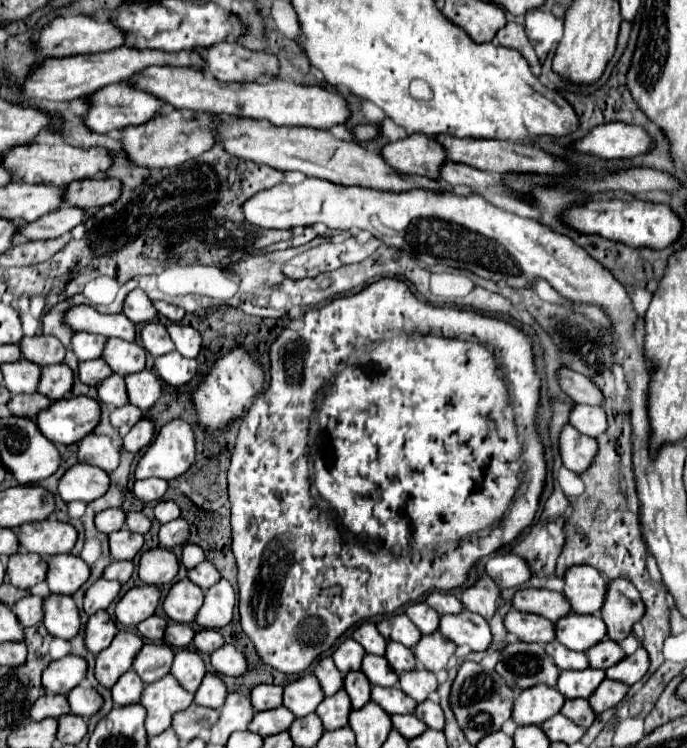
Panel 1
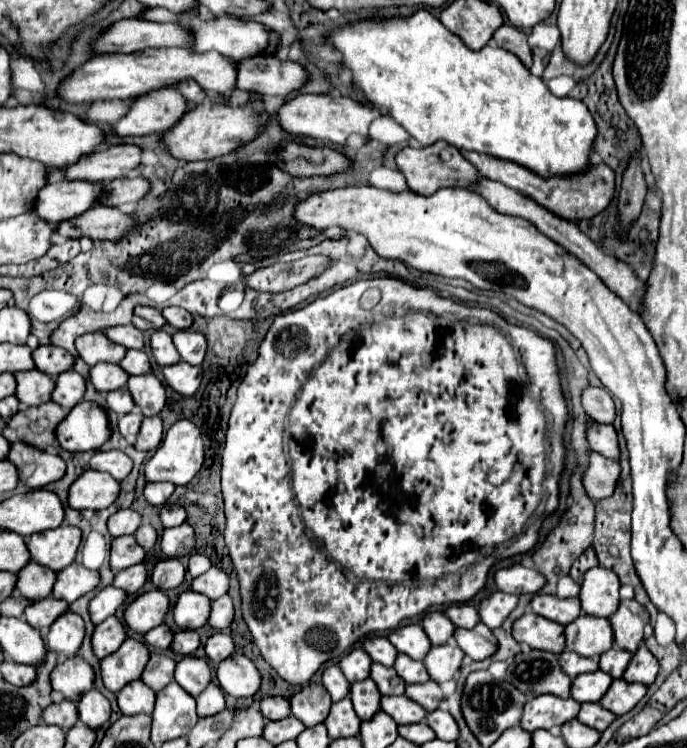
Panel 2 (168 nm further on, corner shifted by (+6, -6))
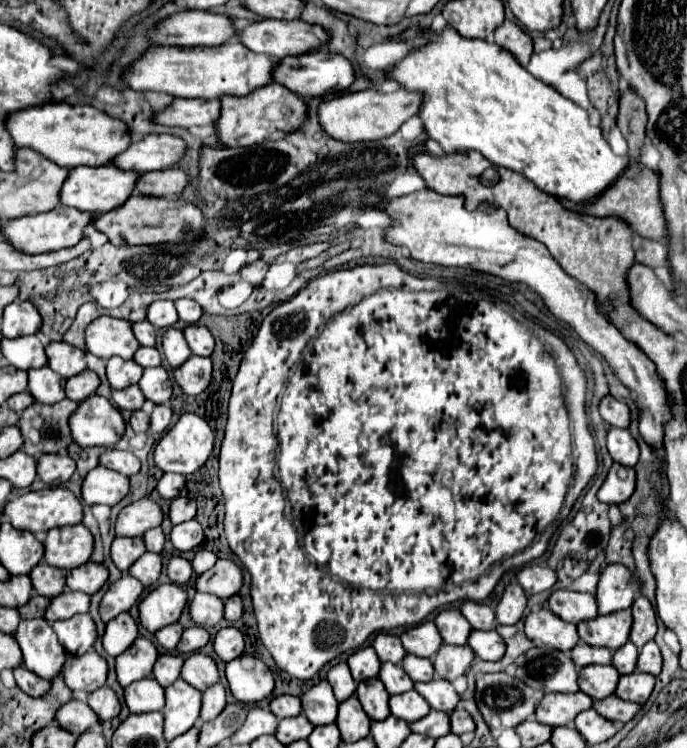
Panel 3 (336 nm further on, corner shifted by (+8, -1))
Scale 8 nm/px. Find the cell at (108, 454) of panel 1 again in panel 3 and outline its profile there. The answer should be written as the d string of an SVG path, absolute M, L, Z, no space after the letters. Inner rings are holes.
M107 448L101 456L99 456L99 464L107 466L123 476L133 476L139 472L141 464L137 460L137 456L133 452L127 450L115 450L115 448Z

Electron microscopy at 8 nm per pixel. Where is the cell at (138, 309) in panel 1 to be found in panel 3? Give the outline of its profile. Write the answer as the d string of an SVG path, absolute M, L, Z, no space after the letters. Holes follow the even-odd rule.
M157 300L151 302L147 308L147 320L155 326L155 328L171 328L177 322L177 312L171 300Z

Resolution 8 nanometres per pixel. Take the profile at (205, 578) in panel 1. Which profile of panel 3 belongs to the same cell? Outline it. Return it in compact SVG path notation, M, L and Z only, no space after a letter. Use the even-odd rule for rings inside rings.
M217 560L211 570L197 576L195 588L197 592L215 594L225 600L239 592L241 580L243 580L241 568L233 560Z

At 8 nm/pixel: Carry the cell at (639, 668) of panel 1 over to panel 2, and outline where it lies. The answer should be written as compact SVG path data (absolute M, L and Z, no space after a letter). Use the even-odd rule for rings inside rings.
M641 643L639 651L633 655L623 679L627 681L637 681L637 683L643 683L643 685L651 685L655 681L659 673L659 661L653 657L653 653Z

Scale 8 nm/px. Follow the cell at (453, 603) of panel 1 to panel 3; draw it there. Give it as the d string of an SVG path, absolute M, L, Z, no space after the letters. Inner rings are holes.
M463 602L459 606L459 612L469 620L469 624L475 630L491 630L495 624L493 618L493 610L485 604L477 604L477 602Z

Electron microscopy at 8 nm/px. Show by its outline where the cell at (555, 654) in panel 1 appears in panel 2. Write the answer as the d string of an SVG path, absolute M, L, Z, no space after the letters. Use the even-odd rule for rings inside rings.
M563 651L561 657L559 657L559 665L563 667L563 671L565 671L567 675L571 675L571 679L577 677L577 675L581 675L581 673L589 673L589 671L599 669L597 659L581 657L581 655L573 653L573 651Z

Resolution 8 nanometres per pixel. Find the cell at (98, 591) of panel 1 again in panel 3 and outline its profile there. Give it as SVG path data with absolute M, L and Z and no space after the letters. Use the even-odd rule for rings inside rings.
M123 574L117 582L113 582L109 586L109 590L103 594L101 602L99 602L99 614L103 622L109 622L111 618L115 618L121 612L127 612L141 596L143 586L141 582L137 582L133 576Z

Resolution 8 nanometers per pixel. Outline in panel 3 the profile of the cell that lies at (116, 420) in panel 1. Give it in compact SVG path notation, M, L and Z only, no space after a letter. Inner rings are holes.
M135 410L135 412L131 414L129 424L131 424L131 428L133 428L135 432L147 432L147 430L149 430L149 416L147 416L143 410Z

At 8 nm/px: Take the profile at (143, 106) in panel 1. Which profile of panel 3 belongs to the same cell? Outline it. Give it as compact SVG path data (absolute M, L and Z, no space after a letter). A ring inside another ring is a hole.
M175 98L169 106L155 112L153 122L163 126L205 126L213 124L213 118L217 118L219 102L217 100L185 100Z

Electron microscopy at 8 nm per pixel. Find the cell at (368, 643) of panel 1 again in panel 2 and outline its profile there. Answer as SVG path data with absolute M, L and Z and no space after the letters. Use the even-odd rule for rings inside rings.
M373 635L373 637L367 637L365 643L363 643L363 649L369 653L369 657L381 665L387 665L387 667L393 667L395 663L395 655L399 653L395 649L395 645L387 639L387 637L381 637L381 635Z

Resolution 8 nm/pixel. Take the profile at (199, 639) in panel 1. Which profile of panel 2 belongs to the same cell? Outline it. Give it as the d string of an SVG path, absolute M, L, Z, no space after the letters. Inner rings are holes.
M215 633L209 637L207 645L205 645L205 653L211 661L215 663L221 663L223 659L231 657L235 651L235 645L233 645L233 639L225 633Z

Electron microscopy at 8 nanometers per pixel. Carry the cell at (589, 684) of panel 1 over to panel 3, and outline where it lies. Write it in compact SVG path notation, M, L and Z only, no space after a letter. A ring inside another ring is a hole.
M597 664L585 666L579 672L579 690L591 696L593 700L601 700L615 692L617 680L619 680L619 674L611 664L609 666L597 666Z

